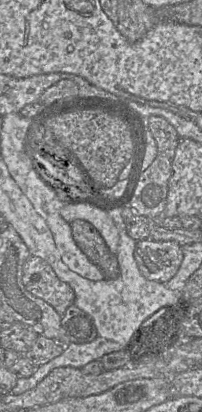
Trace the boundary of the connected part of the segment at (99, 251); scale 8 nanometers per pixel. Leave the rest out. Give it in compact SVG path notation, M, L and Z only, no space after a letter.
M76 219L70 223L73 238L82 252L104 274L104 279L116 279L120 275L117 255L111 253L105 240L89 222Z

